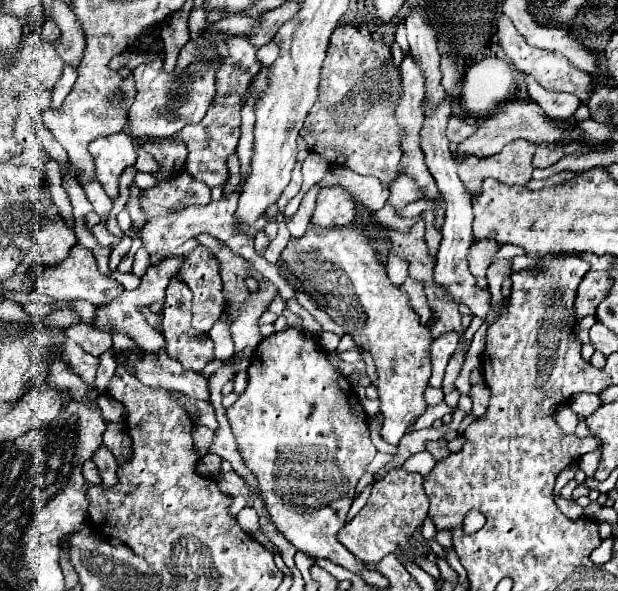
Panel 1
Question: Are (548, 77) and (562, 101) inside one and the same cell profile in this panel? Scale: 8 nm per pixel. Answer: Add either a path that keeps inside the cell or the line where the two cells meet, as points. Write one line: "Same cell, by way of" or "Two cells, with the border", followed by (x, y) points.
Two cells, with the border (521, 75), (523, 73), (531, 74), (546, 90), (569, 92), (570, 94), (578, 95), (578, 98), (581, 100), (581, 103)

